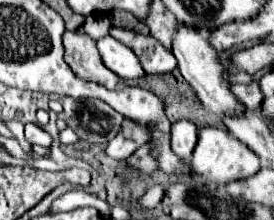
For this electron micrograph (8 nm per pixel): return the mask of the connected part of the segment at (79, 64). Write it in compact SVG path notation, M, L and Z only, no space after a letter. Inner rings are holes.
M66 30L63 34L63 46L65 60L73 68L73 72L79 74L79 78L87 78L109 88L117 88L123 82L101 62L95 40L91 40L86 34Z

